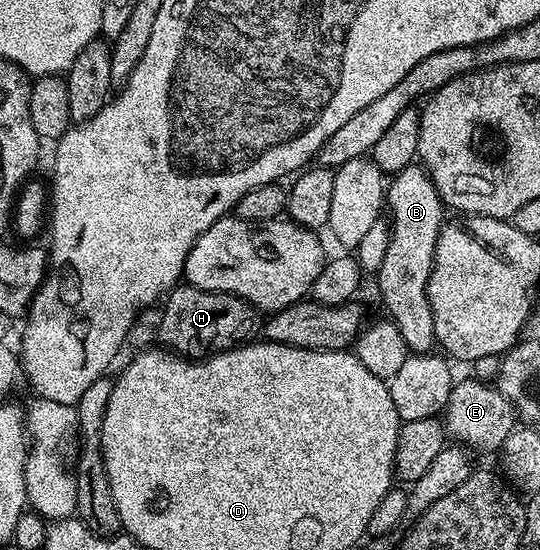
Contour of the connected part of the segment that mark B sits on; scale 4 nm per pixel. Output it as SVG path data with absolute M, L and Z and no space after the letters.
M419 163L407 165L387 182L386 205L388 209L392 208L390 247L386 247L386 259L382 259L382 267L375 274L374 281L380 288L380 301L388 312L385 314L402 331L402 339L406 339L409 351L430 353L437 339L428 298L428 280L432 274L440 228L446 220L446 206L430 175Z

